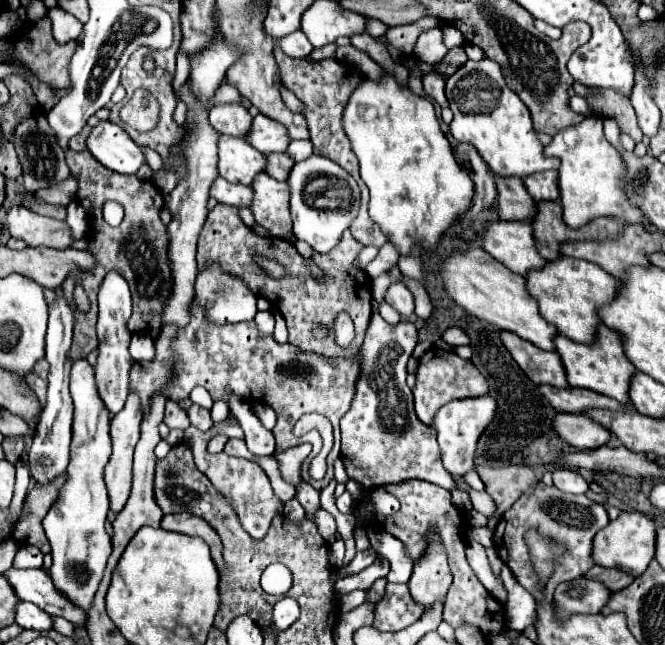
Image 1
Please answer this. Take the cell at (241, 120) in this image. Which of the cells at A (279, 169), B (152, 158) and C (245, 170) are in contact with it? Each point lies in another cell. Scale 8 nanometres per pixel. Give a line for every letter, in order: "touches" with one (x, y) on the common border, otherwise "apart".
A: apart
B: apart
C: touches (232, 136)

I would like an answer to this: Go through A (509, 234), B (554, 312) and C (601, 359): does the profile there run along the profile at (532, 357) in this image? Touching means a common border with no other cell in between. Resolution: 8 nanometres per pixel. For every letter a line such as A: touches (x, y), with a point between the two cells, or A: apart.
A: apart
B: apart
C: touches (564, 367)

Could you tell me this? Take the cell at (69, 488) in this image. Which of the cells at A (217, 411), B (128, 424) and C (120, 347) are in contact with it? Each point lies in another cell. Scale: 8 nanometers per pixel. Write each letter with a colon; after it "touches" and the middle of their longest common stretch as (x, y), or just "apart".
A: apart
B: touches (106, 463)
C: touches (99, 394)

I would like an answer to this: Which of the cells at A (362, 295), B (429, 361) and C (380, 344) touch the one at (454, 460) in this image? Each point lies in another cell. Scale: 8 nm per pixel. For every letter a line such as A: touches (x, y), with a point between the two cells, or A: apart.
A: apart
B: touches (453, 400)
C: touches (440, 451)

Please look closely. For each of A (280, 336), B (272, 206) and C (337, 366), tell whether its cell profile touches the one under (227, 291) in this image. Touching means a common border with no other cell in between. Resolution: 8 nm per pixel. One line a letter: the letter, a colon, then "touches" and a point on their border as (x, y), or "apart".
A: apart
B: apart
C: touches (214, 323)

